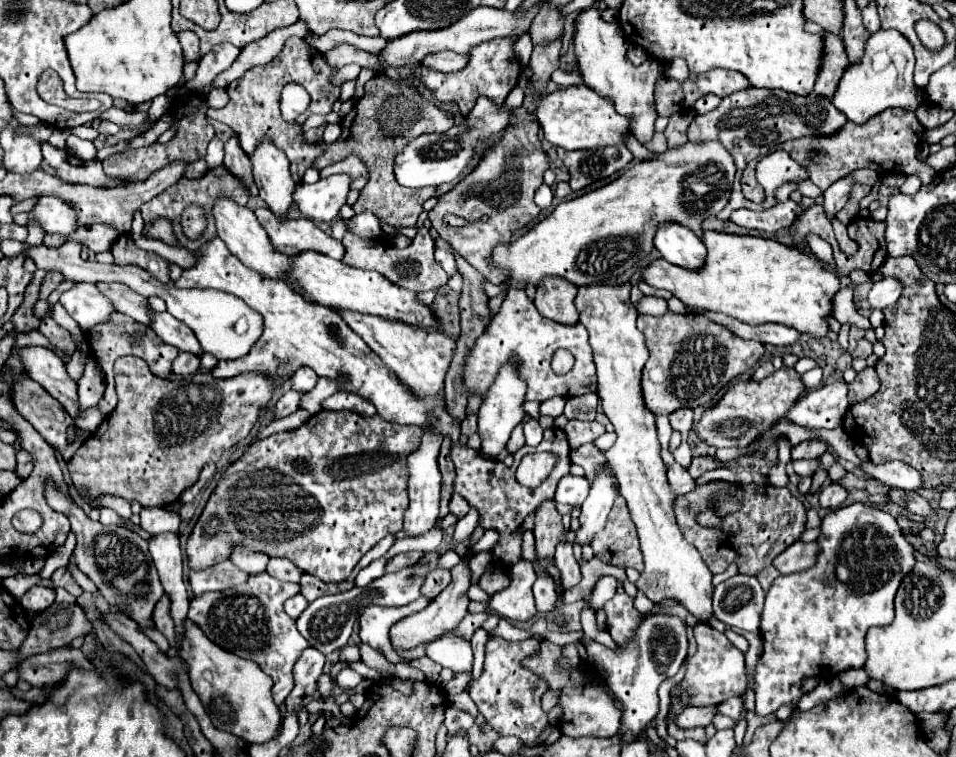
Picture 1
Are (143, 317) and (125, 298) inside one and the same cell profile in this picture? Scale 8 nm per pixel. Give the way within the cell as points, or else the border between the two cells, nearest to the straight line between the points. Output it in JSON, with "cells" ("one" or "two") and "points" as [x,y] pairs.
{"cells":"one","points":[[132,308]]}

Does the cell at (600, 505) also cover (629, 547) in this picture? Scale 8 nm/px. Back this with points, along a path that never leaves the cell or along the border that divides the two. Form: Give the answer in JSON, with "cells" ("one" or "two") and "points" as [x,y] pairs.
{"cells":"two","points":[[591,544],[592,540],[605,528],[612,506],[614,505],[614,502],[616,501],[616,498],[619,495]]}

